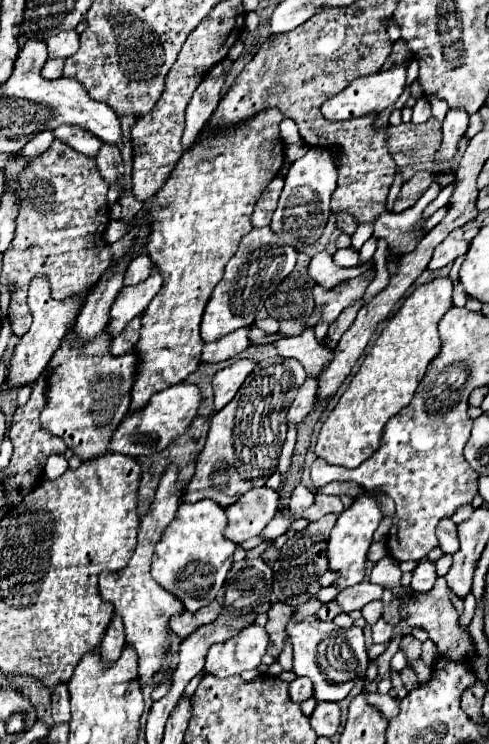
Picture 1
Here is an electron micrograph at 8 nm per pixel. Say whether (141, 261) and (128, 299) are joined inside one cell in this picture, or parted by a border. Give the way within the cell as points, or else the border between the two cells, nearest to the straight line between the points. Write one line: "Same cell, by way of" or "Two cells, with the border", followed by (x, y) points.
Two cells, with the border (124, 285), (137, 285), (147, 280), (149, 274), (151, 273), (154, 263)

